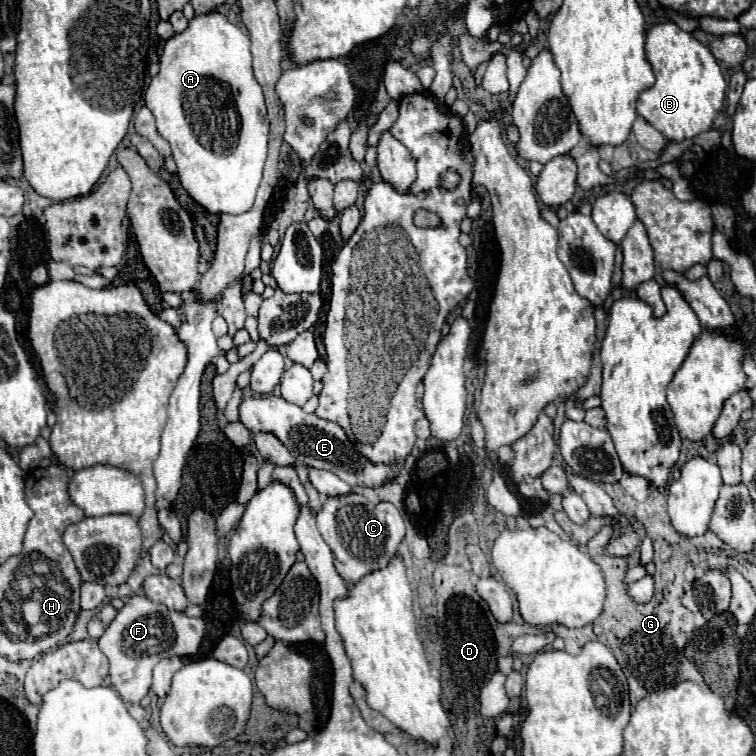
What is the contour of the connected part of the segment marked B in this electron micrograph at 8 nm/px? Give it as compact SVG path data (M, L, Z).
M673 21L657 23L647 33L647 59L655 73L655 83L637 99L637 113L659 129L669 141L693 139L709 131L713 119L723 109L727 83L711 49L699 43L691 33L677 27Z

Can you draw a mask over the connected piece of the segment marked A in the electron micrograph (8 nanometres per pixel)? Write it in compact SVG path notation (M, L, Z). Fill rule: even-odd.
M219 13L195 15L189 27L165 43L161 71L145 91L145 105L157 121L157 131L169 141L183 189L209 213L239 215L253 207L267 159L269 123L263 89L253 77L249 37Z

